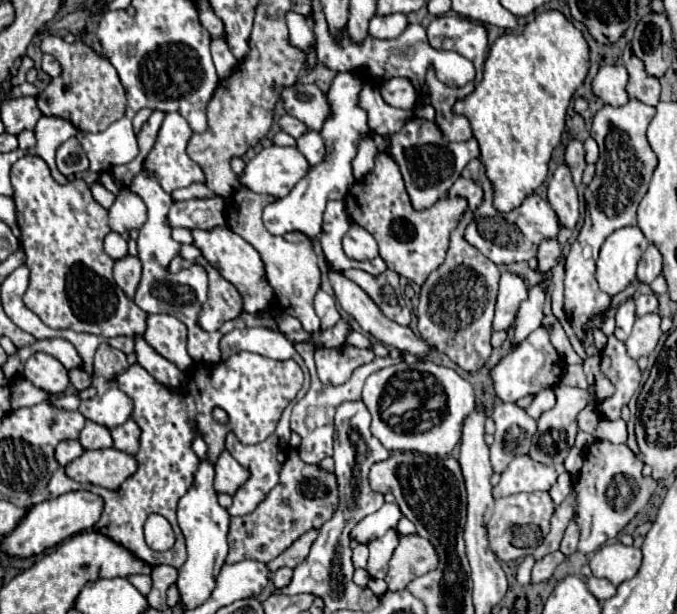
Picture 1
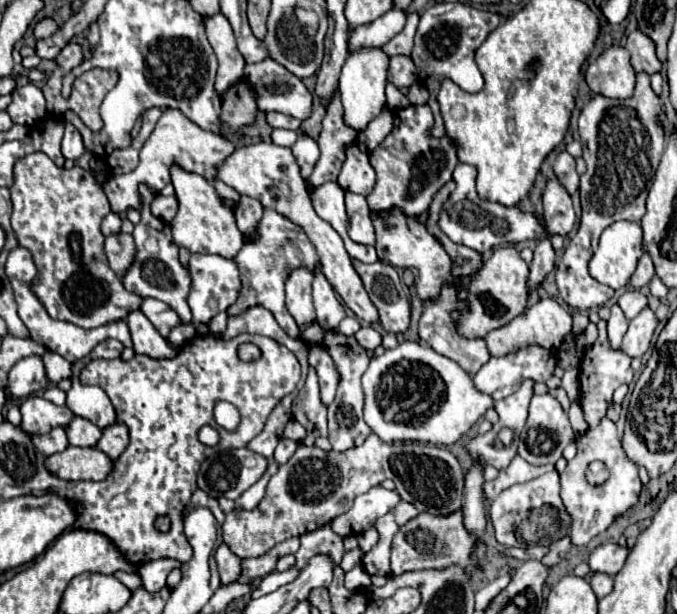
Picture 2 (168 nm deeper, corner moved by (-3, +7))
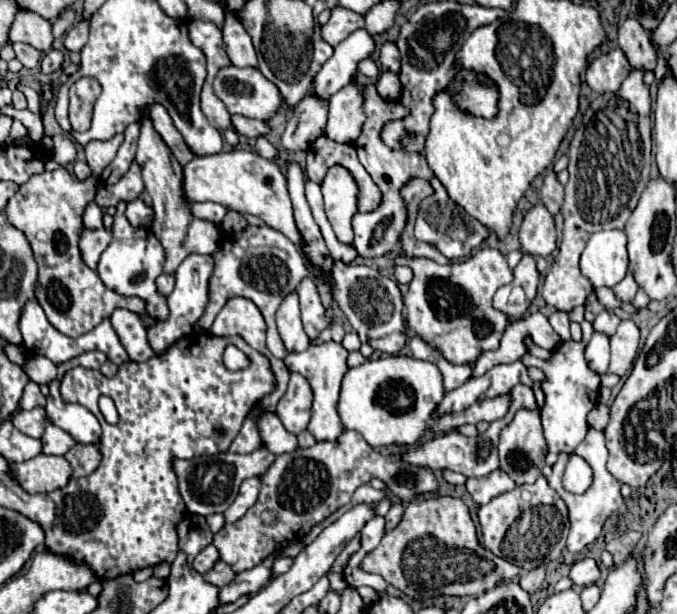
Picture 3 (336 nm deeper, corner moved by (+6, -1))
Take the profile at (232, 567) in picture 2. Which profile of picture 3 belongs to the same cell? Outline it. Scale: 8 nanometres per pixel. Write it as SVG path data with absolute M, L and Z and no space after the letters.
M208 545L202 553L198 553L198 557L192 561L192 567L200 573L200 575L206 575L214 565L216 561L220 561L220 553L214 545Z

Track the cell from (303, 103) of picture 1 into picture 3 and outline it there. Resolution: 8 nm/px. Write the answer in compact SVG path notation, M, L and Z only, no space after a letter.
M228 65L224 69L218 71L216 79L214 79L214 93L224 101L226 109L234 115L244 115L244 117L250 117L250 119L262 119L262 121L268 121L270 117L274 117L282 105L282 95L278 91L278 87L268 81L260 69L256 67L234 67L234 65Z

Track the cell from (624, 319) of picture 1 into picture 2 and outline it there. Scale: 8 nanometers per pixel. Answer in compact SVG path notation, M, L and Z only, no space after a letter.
M613 305L611 307L611 317L607 321L607 337L609 337L611 349L619 349L625 331L627 331L627 319L625 319L623 311L619 309L619 305Z

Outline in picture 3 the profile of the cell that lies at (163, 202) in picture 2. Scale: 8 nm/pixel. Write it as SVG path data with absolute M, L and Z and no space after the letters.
M142 199L130 201L126 209L126 217L134 227L150 227L154 219L154 211L150 205L146 205Z

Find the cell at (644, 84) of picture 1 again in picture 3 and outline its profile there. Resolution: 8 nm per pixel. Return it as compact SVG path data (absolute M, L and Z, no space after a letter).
M634 19L624 21L624 25L618 29L618 45L620 45L620 49L624 51L626 59L630 61L630 65L634 69L640 69L640 71L652 71L654 69L654 65L656 65L656 49L650 43L650 35L638 25L638 21L634 21Z

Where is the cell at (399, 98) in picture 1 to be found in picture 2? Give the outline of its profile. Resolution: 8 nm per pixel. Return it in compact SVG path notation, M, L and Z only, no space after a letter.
M403 55L391 57L389 75L391 75L391 81L395 83L395 87L401 91L409 89L417 81L417 69L415 69L411 57L403 57Z

